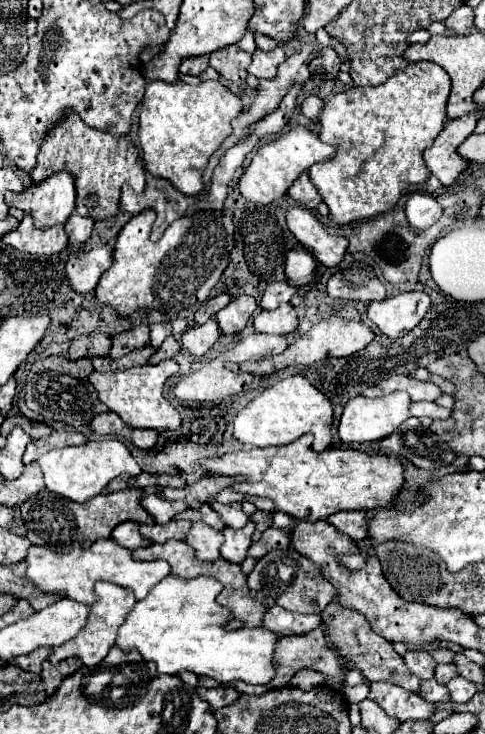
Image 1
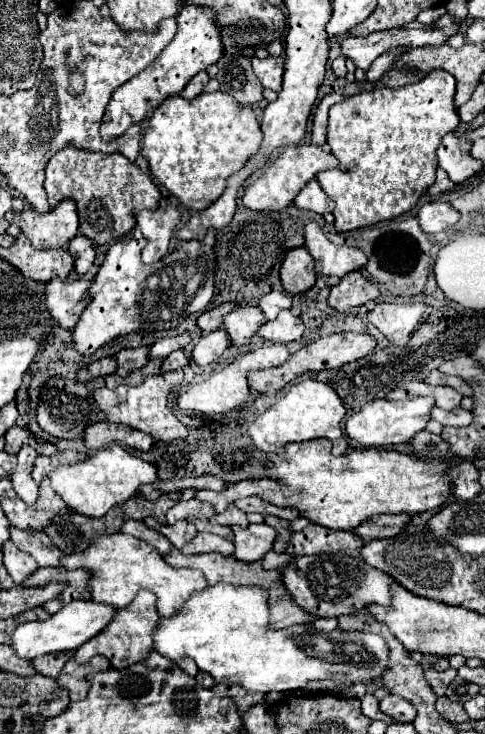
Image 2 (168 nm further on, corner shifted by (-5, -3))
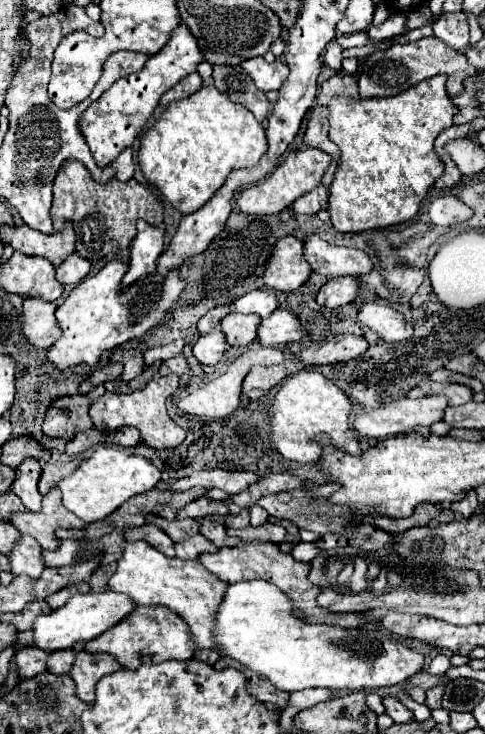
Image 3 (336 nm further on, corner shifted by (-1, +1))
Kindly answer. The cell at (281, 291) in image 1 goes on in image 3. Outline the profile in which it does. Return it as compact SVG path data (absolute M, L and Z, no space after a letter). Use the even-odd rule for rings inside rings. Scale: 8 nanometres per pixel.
M253 290L235 300L233 306L241 314L259 314L261 318L267 318L277 308L277 298L271 290Z

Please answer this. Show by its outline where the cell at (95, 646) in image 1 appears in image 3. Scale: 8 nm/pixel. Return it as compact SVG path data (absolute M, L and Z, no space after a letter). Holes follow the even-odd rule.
M137 606L121 624L117 624L117 628L109 628L109 632L105 632L105 636L97 636L97 640L89 640L85 650L109 652L125 668L137 670L141 666L143 656L147 654L153 654L159 660L189 660L195 654L195 644L185 620L175 612L171 612L169 608Z

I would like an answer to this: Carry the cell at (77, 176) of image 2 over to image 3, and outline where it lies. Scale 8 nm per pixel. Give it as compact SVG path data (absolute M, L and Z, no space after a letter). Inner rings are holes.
M67 162L55 178L53 184L53 208L51 208L53 228L59 232L67 222L73 224L77 234L77 254L85 260L101 260L109 254L129 248L135 238L137 220L145 220L147 224L163 222L163 206L159 198L141 186L137 180L119 182L111 180L107 186L99 186L91 180L85 166L77 162Z

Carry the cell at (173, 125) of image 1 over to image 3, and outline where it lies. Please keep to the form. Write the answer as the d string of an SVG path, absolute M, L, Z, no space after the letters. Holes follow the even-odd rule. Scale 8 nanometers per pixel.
M203 86L193 96L169 104L155 126L143 136L137 154L149 184L181 214L199 210L233 170L251 168L267 152L263 126L241 104L231 102L215 86Z

